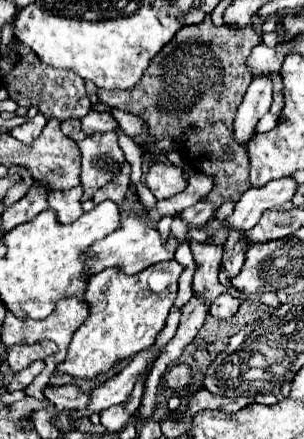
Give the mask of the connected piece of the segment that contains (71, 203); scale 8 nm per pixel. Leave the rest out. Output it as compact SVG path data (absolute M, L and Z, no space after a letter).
M83 186L71 190L53 190L49 192L49 206L57 210L59 220L63 224L71 224L83 214L81 196L83 196Z

